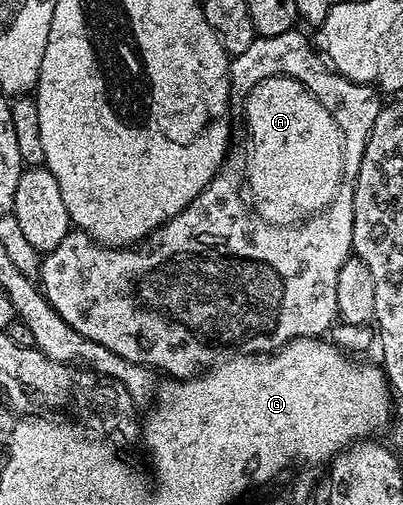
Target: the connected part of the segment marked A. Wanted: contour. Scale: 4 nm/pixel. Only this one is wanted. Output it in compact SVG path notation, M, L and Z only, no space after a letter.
M294 28L274 38L258 36L247 52L236 55L230 61L232 93L245 94L245 130L249 133L249 143L245 146L243 156L222 163L217 174L203 192L195 196L191 204L187 204L187 208L128 248L103 246L82 230L73 228L67 236L63 236L55 249L42 257L39 285L45 299L64 322L71 324L71 328L78 330L87 340L103 344L103 348L115 352L123 360L138 362L150 368L158 366L169 373L166 375L170 379L184 380L200 375L203 368L210 365L209 346L234 346L237 352L268 356L295 338L321 338L328 335L325 333L332 328L333 322L338 321L336 289L339 288L339 268L343 268L353 248L353 183L357 180L365 145L375 124L375 116L379 116L381 111L383 98L372 85L358 84L330 68L318 47L312 42L313 47L308 36L299 31Z

